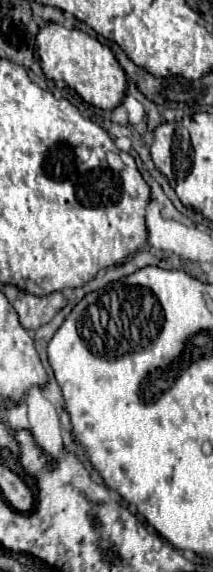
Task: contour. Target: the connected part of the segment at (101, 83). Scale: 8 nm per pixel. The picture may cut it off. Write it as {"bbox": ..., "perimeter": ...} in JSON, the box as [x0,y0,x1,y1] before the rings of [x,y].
{"bbox":[37,23,127,111],"perimeter":[[[49,23],[37,33],[37,55],[39,55],[39,65],[47,79],[65,81],[87,103],[107,111],[111,111],[121,103],[127,87],[123,69],[119,67],[113,51],[107,45],[99,43],[97,39],[89,37],[87,33],[79,29],[67,29],[57,23]]]}

